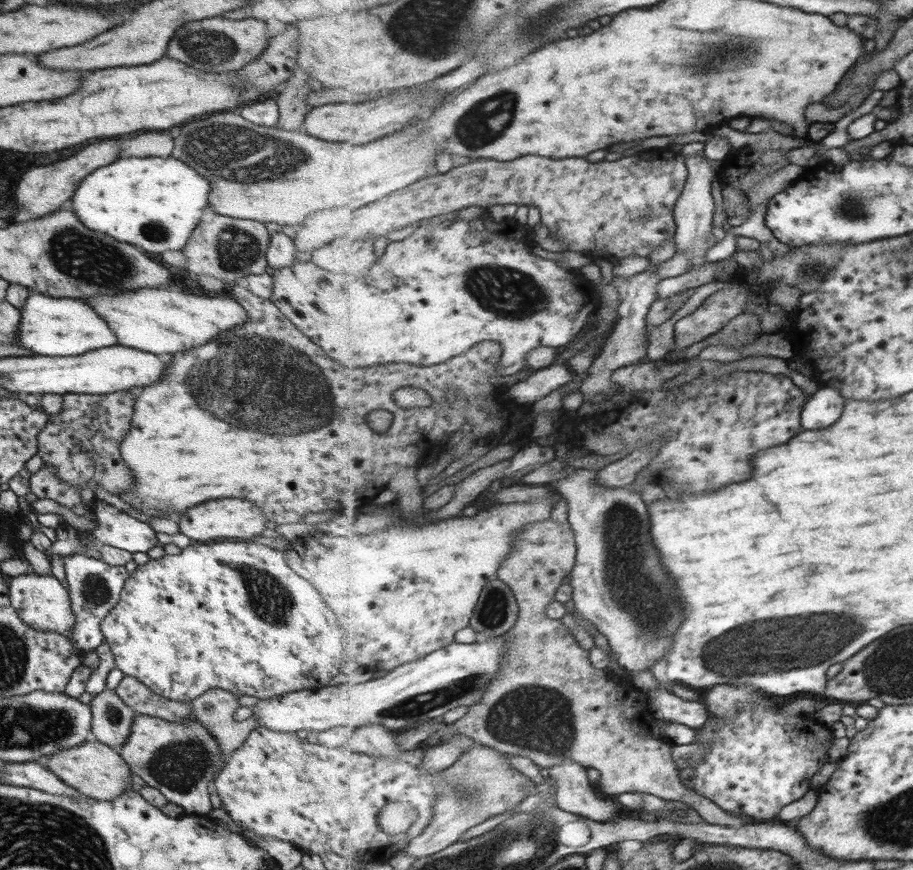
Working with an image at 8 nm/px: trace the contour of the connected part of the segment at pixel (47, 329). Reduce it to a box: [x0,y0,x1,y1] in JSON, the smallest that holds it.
[16,292,118,357]

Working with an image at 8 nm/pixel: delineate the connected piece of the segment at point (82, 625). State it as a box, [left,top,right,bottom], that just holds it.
[61,554,129,655]

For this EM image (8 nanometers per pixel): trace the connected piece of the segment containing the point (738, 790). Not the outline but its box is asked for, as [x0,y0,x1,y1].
[681,704,835,823]

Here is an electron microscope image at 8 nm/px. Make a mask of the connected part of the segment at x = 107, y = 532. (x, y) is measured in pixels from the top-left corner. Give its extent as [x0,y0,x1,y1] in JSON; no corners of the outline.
[90,502,158,553]

